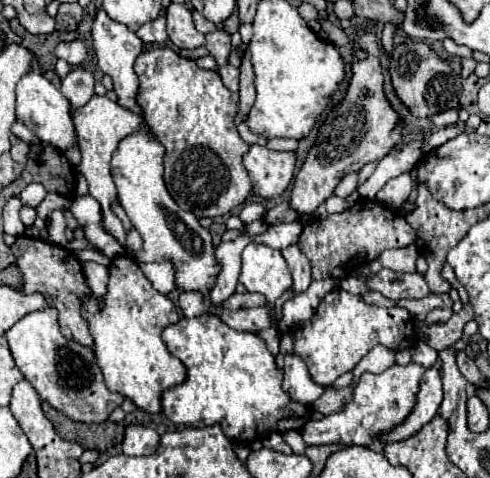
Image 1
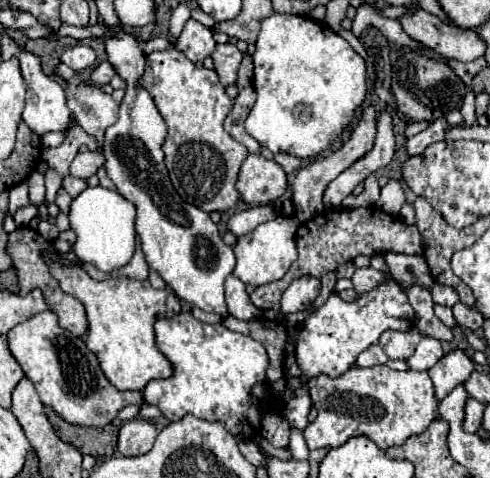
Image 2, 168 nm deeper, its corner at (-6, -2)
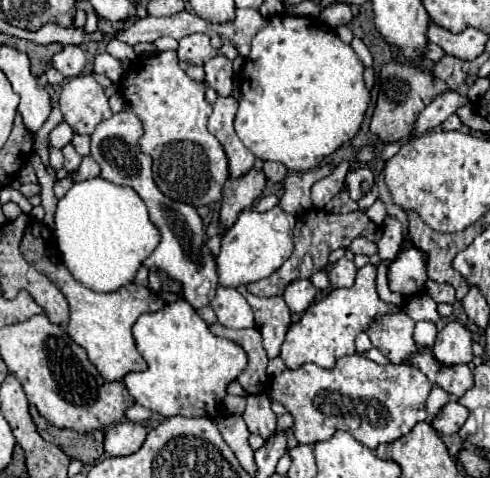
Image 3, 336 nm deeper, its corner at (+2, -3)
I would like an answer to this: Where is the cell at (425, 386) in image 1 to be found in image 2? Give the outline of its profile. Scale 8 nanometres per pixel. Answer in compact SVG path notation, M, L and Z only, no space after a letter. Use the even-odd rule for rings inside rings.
M452 351L444 355L428 373L434 383L436 399L442 401L454 387L464 383L474 371L474 361L464 351Z

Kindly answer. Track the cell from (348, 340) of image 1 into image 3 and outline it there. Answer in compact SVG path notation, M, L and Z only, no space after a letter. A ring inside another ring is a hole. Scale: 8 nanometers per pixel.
M366 264L358 270L352 288L332 288L320 302L314 302L298 322L294 322L282 344L280 358L286 368L298 368L306 362L314 362L320 368L334 368L336 360L354 354L354 338L368 330L368 324L378 314L398 312L398 306L386 304L376 294L376 268Z

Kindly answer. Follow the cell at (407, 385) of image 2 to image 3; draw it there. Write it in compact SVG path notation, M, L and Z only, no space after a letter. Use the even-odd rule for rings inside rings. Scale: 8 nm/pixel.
M360 354L336 360L332 370L316 364L302 364L296 370L284 370L272 382L270 396L284 404L294 418L294 436L300 444L328 440L336 430L346 430L360 444L374 450L378 444L394 442L408 434L414 424L428 418L426 398L432 390L428 378L414 366L376 364ZM374 400L380 406L374 406Z

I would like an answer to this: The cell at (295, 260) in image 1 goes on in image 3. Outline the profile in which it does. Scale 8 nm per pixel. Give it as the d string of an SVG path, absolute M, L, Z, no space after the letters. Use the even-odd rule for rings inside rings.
M296 280L286 288L284 300L292 312L304 312L314 302L316 294L318 290L312 286L310 280Z

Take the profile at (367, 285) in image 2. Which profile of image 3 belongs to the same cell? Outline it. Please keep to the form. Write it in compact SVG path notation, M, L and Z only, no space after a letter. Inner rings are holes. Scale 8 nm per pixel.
M340 258L338 262L330 264L324 268L328 278L330 278L330 284L332 288L350 288L354 284L354 278L356 278L356 266L352 260L348 258Z

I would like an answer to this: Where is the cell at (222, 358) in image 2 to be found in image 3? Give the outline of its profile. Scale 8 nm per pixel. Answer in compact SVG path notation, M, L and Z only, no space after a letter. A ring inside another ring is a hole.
M176 300L158 312L138 316L132 334L148 368L144 372L128 372L122 382L138 404L166 418L176 414L214 418L220 414L226 386L246 366L246 352L236 342L214 336L186 300Z

